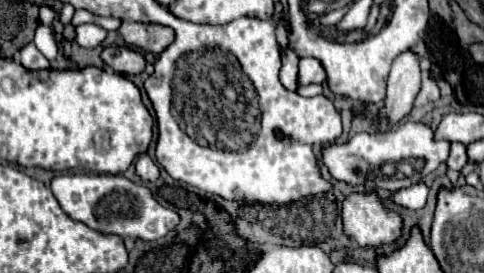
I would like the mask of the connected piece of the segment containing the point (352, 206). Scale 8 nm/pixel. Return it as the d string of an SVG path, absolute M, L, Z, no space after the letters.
M350 194L344 200L344 208L342 208L342 216L344 216L344 230L348 236L356 238L360 246L380 246L380 244L388 244L394 242L400 234L402 228L402 220L396 212L388 210L378 196L374 194Z

